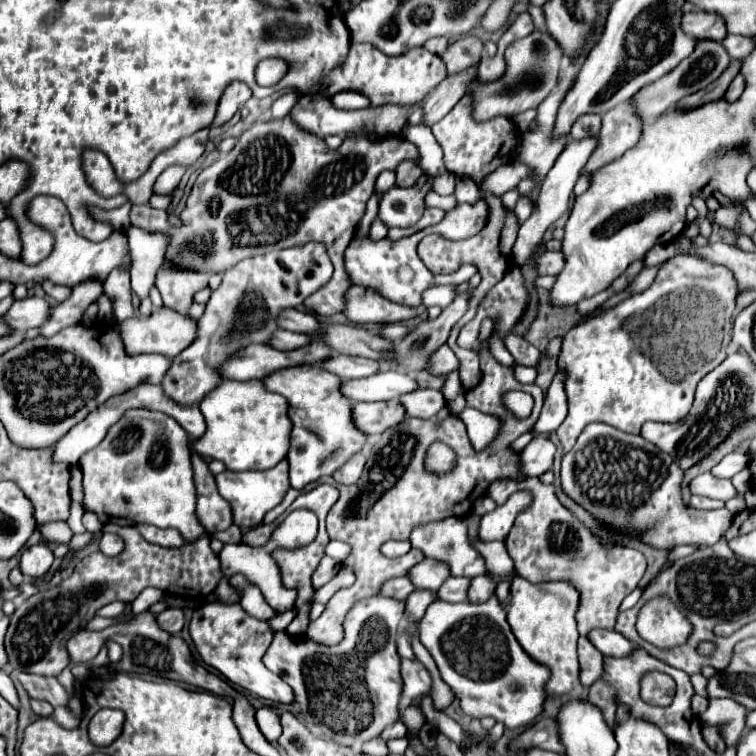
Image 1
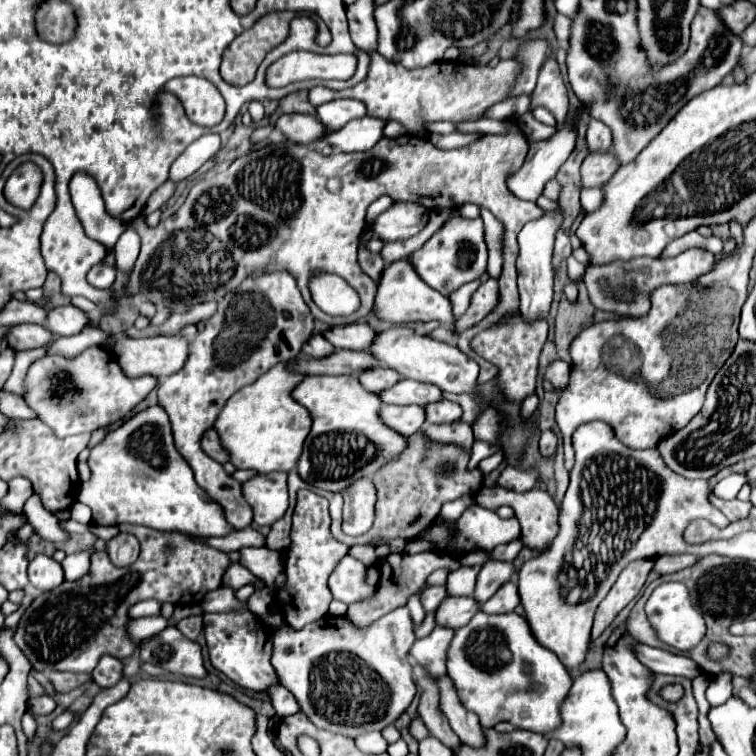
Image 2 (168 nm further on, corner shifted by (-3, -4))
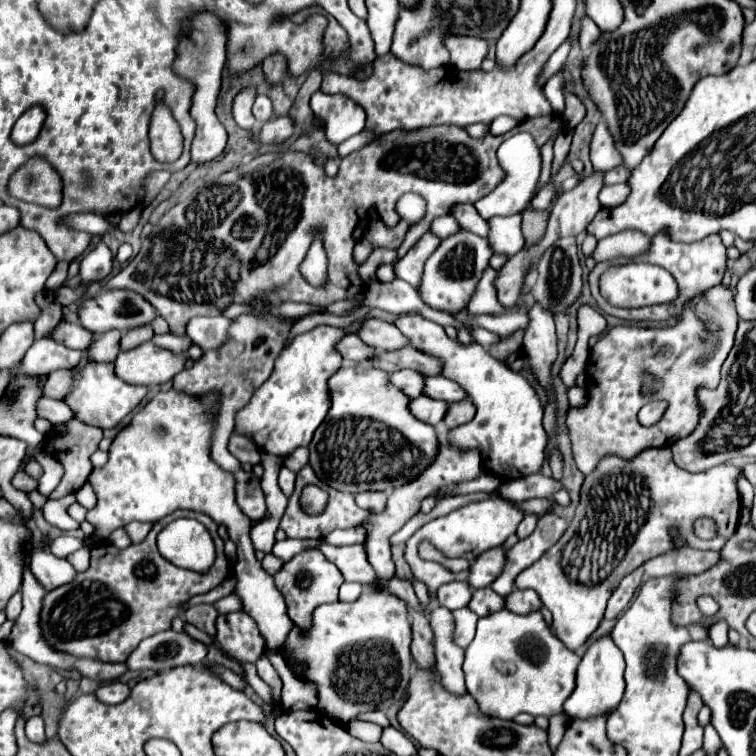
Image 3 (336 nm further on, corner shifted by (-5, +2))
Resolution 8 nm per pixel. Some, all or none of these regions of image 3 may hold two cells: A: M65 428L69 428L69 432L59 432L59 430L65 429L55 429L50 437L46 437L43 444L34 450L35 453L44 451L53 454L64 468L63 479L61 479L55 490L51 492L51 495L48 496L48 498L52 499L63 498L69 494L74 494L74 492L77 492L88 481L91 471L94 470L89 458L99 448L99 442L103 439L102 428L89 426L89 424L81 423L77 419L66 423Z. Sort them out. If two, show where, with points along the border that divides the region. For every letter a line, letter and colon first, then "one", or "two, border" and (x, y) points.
A: one

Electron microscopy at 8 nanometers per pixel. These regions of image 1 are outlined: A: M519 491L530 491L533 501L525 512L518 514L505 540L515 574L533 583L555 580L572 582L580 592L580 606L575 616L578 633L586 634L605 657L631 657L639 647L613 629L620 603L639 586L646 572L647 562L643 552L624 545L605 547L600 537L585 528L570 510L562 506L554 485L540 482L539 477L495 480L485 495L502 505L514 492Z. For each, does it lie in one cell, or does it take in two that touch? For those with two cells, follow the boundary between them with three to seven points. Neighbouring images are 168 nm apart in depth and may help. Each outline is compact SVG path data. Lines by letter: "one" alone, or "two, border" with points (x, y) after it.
A: two, border (612, 629), (598, 627), (586, 634)

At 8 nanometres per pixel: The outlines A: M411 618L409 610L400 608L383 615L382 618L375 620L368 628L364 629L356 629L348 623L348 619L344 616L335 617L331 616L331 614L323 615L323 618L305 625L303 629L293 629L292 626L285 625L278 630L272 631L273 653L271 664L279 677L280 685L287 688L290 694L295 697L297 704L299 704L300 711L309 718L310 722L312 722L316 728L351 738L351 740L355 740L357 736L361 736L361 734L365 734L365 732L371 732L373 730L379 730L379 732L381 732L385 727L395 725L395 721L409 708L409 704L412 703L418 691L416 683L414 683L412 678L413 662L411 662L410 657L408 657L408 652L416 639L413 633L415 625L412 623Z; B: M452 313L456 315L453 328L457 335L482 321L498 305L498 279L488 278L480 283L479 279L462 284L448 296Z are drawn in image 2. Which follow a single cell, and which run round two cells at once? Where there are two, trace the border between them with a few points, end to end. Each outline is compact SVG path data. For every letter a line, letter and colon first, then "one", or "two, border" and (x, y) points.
A: one
B: two, border (480, 283), (470, 296), (466, 310), (456, 318)

